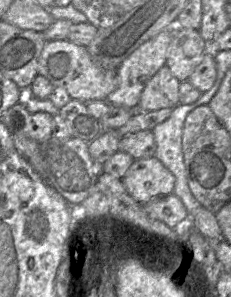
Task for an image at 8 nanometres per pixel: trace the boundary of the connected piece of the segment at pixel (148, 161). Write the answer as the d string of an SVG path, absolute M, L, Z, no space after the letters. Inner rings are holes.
M156 157L135 159L121 179L128 194L141 204L173 193L174 175Z

